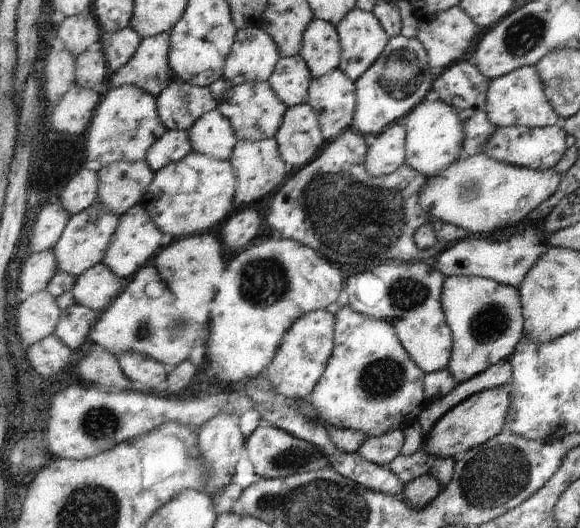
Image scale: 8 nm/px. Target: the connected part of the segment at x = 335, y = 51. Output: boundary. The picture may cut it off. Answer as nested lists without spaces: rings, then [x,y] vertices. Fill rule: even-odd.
[[[313,19],[306,26],[300,54],[312,78],[330,73],[338,68],[341,45],[337,26],[323,19]]]

